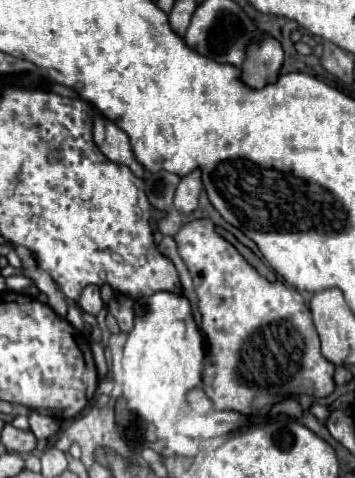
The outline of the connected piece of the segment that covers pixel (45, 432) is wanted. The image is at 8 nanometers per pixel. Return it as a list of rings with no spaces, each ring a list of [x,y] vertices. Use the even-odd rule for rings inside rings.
[[[32,411],[28,419],[30,419],[30,431],[36,435],[38,441],[44,441],[44,439],[52,441],[60,433],[60,423],[54,417],[46,417]]]

